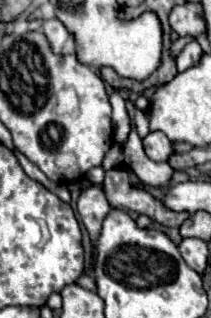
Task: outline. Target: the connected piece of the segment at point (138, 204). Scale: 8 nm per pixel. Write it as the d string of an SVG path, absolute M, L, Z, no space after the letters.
M116 166L116 168L108 170L104 176L104 182L102 182L102 188L104 188L104 194L112 208L126 208L126 210L132 210L138 214L146 214L152 220L156 220L168 228L170 226L178 228L188 218L188 212L170 212L162 204L160 198L154 198L144 188L132 186L128 170L124 166Z

